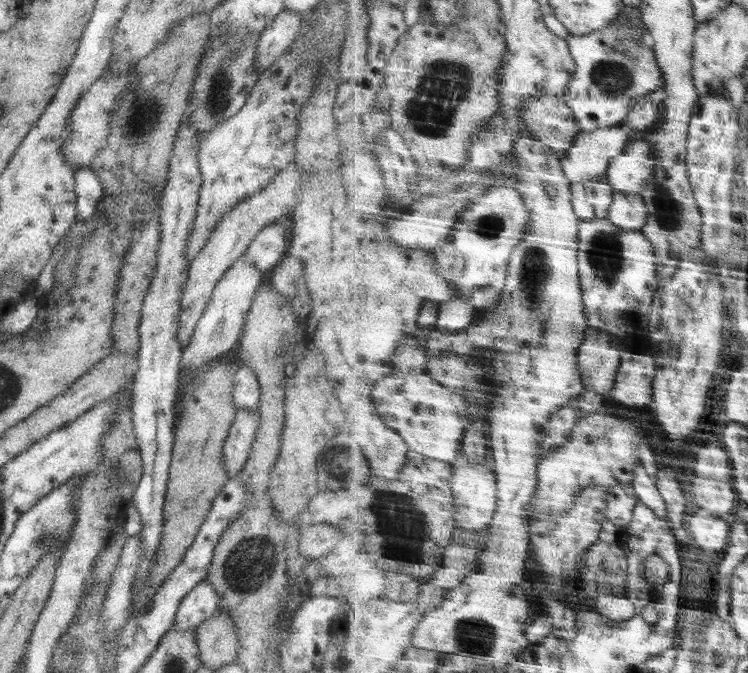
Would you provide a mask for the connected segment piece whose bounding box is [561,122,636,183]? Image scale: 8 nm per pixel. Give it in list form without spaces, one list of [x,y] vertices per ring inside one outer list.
[[[622,122],[605,129],[583,130],[579,134],[576,144],[561,159],[564,172],[573,183],[591,180],[599,181],[607,178],[607,172],[611,169],[612,161],[622,156],[635,138],[634,129],[628,122]]]

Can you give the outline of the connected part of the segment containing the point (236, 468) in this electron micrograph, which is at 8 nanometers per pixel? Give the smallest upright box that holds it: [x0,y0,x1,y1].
[223,410,259,479]

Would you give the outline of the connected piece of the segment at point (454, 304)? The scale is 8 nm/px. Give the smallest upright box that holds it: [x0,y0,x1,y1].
[438,298,475,334]

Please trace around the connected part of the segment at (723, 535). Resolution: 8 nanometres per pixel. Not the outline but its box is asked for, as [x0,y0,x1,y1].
[689,512,732,551]

